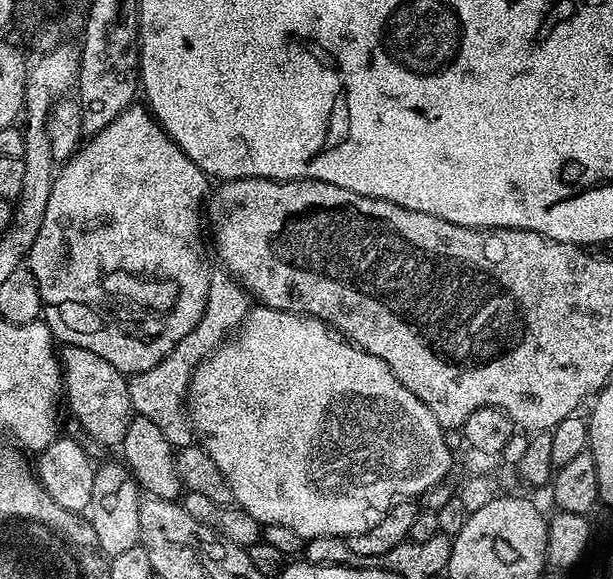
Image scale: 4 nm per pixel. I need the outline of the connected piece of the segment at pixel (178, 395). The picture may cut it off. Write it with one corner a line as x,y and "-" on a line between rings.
226,278
223,284
211,282
208,286
206,309
198,325
163,360
152,366
152,370
135,372
127,379
128,398
135,413
148,418
148,422
156,425
175,449
187,448
196,440
194,427
191,426
190,417
186,413
190,379
194,377
199,364
237,329
251,307
251,297
237,280

